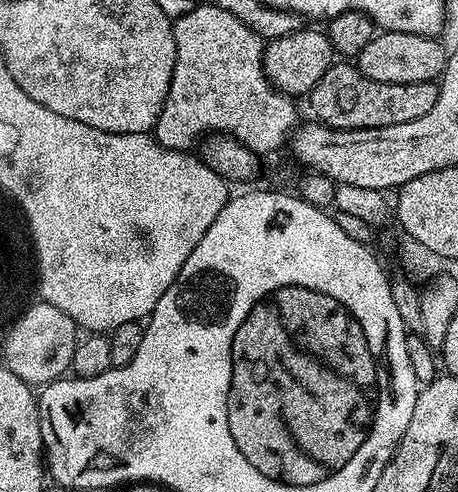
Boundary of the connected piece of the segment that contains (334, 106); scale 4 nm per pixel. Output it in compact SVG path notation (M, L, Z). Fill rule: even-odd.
M333 63L313 87L310 100L316 112L315 120L321 125L328 125L332 129L369 129L394 127L394 123L410 123L410 119L419 119L432 110L439 90L436 81L405 85L378 83L378 79L366 79L355 64Z

